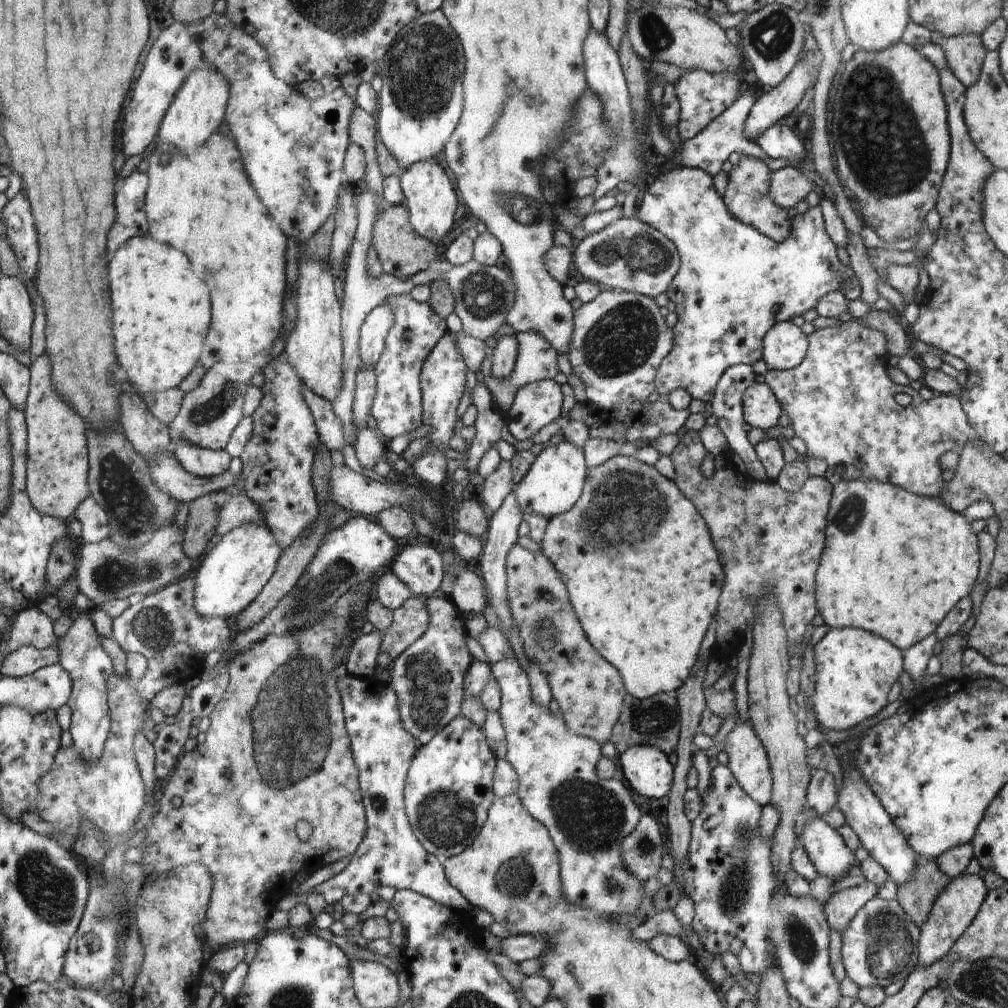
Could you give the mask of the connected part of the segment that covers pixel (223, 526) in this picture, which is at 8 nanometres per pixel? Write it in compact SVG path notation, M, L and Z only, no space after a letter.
M244 494L233 496L220 507L214 532L224 536L227 532L252 521L264 521L259 506Z

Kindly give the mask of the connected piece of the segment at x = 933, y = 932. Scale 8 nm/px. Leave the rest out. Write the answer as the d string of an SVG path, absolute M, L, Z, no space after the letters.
M964 873L950 879L943 891L937 894L926 922L919 928L921 931L918 945L918 967L930 966L948 954L952 945L964 934L964 931L978 914L988 891L985 880L979 875Z

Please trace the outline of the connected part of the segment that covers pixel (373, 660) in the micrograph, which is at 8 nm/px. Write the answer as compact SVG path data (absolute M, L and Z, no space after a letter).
M376 630L367 635L358 633L355 636L353 645L343 661L350 675L357 677L374 676L381 648L381 637L380 632Z

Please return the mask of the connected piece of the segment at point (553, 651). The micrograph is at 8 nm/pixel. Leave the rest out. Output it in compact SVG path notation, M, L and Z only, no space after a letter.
M517 542L508 551L507 562L507 599L511 606L511 615L519 630L525 654L530 661L536 661L547 673L552 696L557 700L563 720L573 733L593 738L601 745L610 740L618 716L622 712L622 705L627 689L623 683L622 674L615 665L604 660L586 638L579 618L570 602L567 585L555 565L541 550L525 549Z

